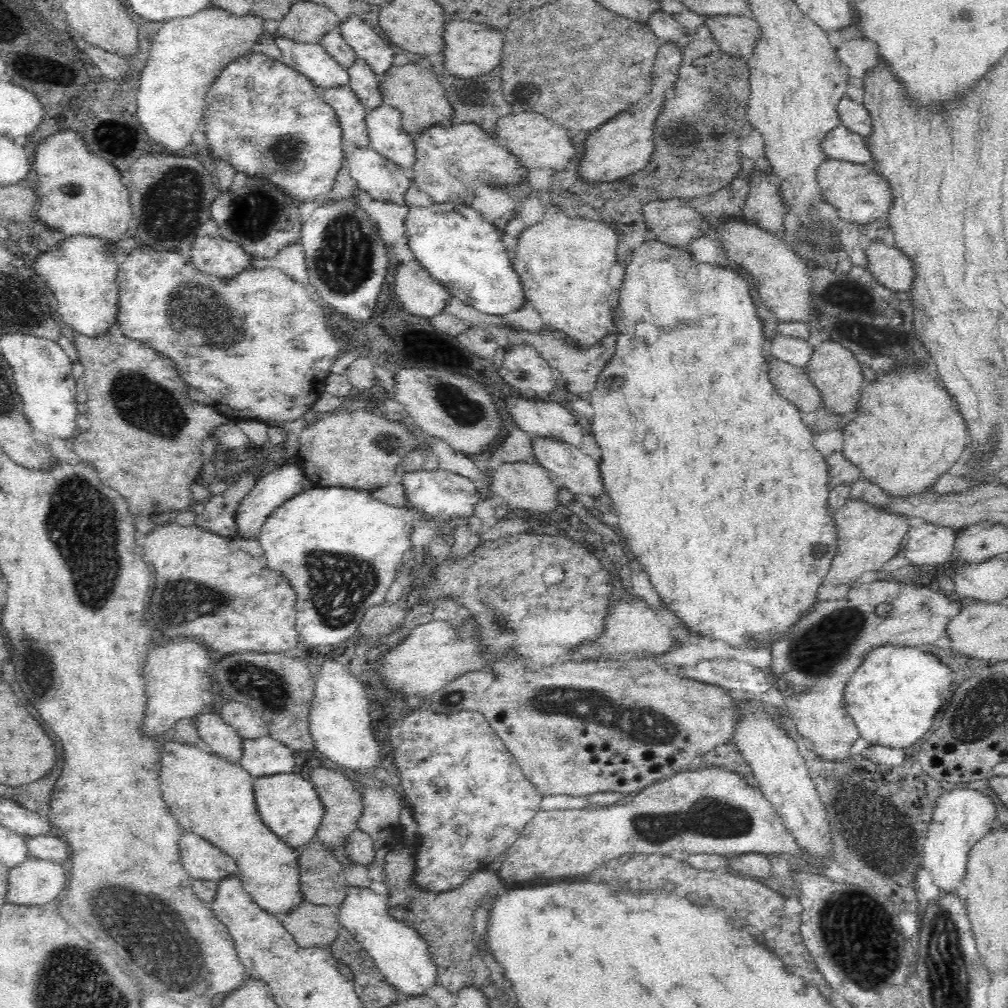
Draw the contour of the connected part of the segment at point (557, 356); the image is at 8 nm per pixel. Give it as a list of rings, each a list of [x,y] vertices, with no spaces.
[[[518,329],[516,334],[510,336],[509,343],[505,347],[514,347],[523,343],[532,345],[534,349],[538,350],[540,356],[548,362],[552,370],[555,371],[556,376],[564,378],[568,391],[574,395],[588,397],[595,389],[599,374],[604,372],[604,368],[607,368],[616,354],[616,340],[618,340],[618,336],[612,334],[612,336],[606,336],[595,347],[582,348],[558,331],[545,329],[542,332],[538,332],[538,334],[533,334],[532,332],[521,332]]]

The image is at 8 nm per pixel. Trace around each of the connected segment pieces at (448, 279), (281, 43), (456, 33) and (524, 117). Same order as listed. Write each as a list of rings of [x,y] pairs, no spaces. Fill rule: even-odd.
[[[437,201],[426,205],[410,204],[408,214],[404,218],[404,227],[408,246],[415,259],[449,290],[451,296],[460,298],[464,304],[486,314],[508,314],[512,310],[518,310],[518,306],[522,306],[522,302],[526,299],[522,283],[506,251],[502,233],[474,207],[455,201],[442,203]]]
[[[276,32],[275,43],[280,49],[281,61],[307,76],[315,87],[348,85],[347,69],[338,64],[319,42],[295,41]]]
[[[450,20],[444,24],[444,32],[441,38],[444,39],[444,70],[448,70],[450,76],[456,78],[472,78],[473,76],[482,76],[494,70],[500,65],[504,34],[493,29],[487,24],[478,24],[470,20]]]
[[[521,110],[518,114],[510,113],[506,116],[500,116],[496,120],[496,128],[492,130],[497,144],[506,147],[512,155],[516,156],[518,162],[527,169],[531,168],[551,168],[554,170],[564,170],[574,156],[574,146],[570,143],[570,132],[564,127],[554,123],[552,119],[543,114],[532,110]]]

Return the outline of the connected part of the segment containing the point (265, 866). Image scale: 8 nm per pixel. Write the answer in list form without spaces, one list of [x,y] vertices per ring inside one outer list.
[[[210,710],[200,712],[196,721],[200,738],[207,743],[207,749],[203,750],[188,743],[164,742],[162,772],[159,776],[164,800],[184,830],[204,838],[236,861],[240,869],[238,878],[244,890],[260,908],[274,916],[286,915],[305,900],[300,880],[299,850],[276,836],[258,813],[254,788],[257,778],[240,765],[244,737],[226,724],[220,714],[214,714]]]

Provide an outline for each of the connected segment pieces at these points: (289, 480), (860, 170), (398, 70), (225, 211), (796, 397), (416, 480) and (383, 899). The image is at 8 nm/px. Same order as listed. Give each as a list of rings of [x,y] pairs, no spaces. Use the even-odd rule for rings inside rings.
[[[297,461],[293,463],[283,462],[270,474],[257,480],[257,483],[250,489],[250,492],[240,500],[240,506],[236,508],[234,521],[236,521],[237,538],[256,539],[260,534],[265,517],[282,501],[288,500],[294,493],[301,489],[312,489],[313,483],[306,478]]]
[[[827,159],[816,168],[816,182],[820,185],[823,201],[838,210],[837,223],[856,223],[858,226],[870,224],[876,218],[887,215],[892,204],[888,183],[876,175],[866,164],[856,164],[843,160]]]
[[[409,62],[404,66],[392,65],[379,76],[378,88],[383,102],[401,112],[403,129],[414,141],[428,127],[450,123],[453,118],[453,109],[446,99],[445,88],[442,88],[440,80],[436,80],[436,74],[430,68],[424,68],[418,62]]]
[[[235,171],[232,184],[212,201],[211,213],[222,238],[238,243],[250,256],[274,259],[280,250],[302,238],[299,206],[299,200],[284,192],[278,184],[258,178],[257,174],[250,176],[246,172]]]
[[[767,359],[768,376],[777,392],[804,413],[820,408],[821,395],[801,367],[782,360]]]
[[[437,469],[432,471],[416,470],[406,472],[399,478],[406,489],[406,496],[413,504],[415,512],[426,514],[441,524],[453,518],[472,517],[476,515],[475,507],[485,496],[477,491],[474,483],[454,472]]]
[[[348,885],[346,898],[340,907],[339,922],[375,960],[385,979],[400,992],[401,997],[426,997],[426,990],[437,984],[437,964],[429,952],[426,940],[407,921],[392,916],[389,895],[376,894],[368,887]]]

